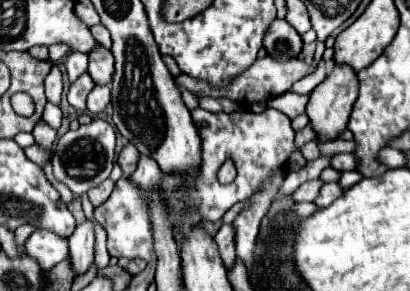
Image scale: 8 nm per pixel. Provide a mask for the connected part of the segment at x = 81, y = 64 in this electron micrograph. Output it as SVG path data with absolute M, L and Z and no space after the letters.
M69 52L65 60L65 68L69 74L69 80L77 78L77 72L87 72L87 54L83 52Z

